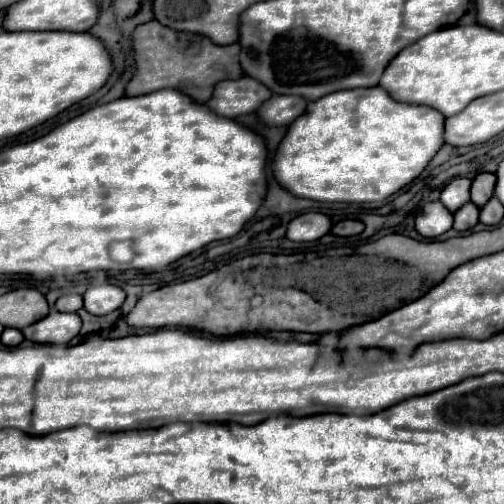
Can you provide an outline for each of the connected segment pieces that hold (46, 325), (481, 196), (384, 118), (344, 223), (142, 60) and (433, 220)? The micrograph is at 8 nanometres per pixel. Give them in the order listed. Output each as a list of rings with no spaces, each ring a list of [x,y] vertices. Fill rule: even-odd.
[[[51,312],[43,320],[23,328],[23,336],[37,344],[67,344],[81,330],[81,318],[77,314]]]
[[[489,172],[477,174],[473,180],[473,186],[471,186],[471,202],[475,202],[475,206],[483,208],[495,192],[495,182],[497,182],[495,174],[489,174]]]
[[[383,86],[339,90],[309,102],[305,114],[289,126],[287,136],[275,152],[273,174],[283,188],[301,198],[345,204],[383,202],[411,184],[427,168],[439,148],[443,148],[443,122],[445,118],[439,116],[437,110],[399,102],[391,98],[389,92],[383,92]]]
[[[341,220],[331,228],[335,236],[357,236],[363,230],[365,230],[365,224],[361,220]]]
[[[155,20],[135,28],[133,48],[137,74],[127,84],[127,96],[141,96],[161,88],[175,88],[195,98],[195,102],[207,102],[219,80],[237,80],[243,76],[243,68],[239,66],[239,44],[217,46],[201,34],[183,34]],[[177,70],[179,74],[191,76],[177,76]]]
[[[429,202],[415,218],[415,228],[425,238],[437,238],[453,226],[453,214],[441,202]]]

